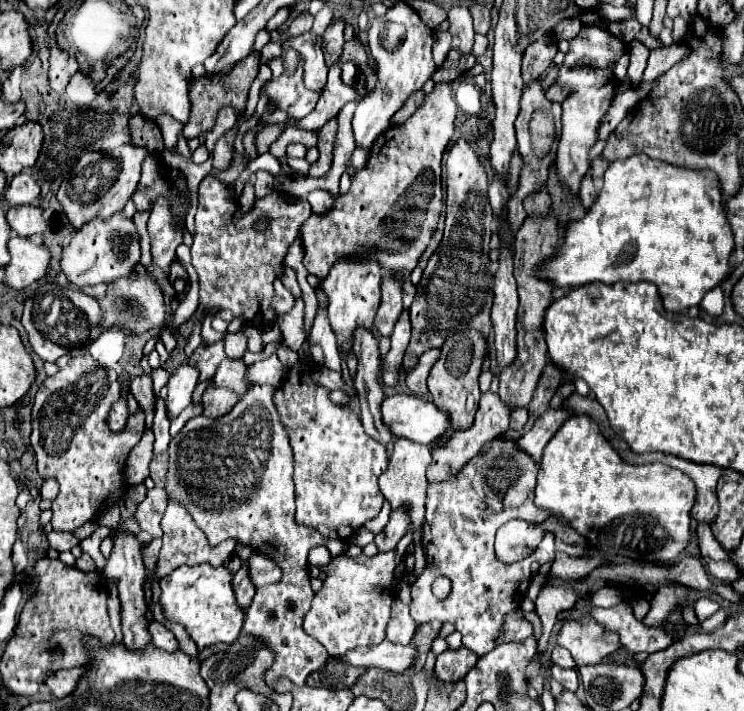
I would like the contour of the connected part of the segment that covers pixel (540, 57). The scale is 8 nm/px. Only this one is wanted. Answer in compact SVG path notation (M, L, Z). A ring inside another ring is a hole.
M545 34L541 40L527 46L523 54L523 80L529 82L529 78L537 80L553 62L553 56L557 54L557 40L551 38L551 34Z

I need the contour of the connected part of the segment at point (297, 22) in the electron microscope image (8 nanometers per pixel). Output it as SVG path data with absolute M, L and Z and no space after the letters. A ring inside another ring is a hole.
M305 10L299 16L295 16L295 20L289 24L289 28L283 32L283 38L291 38L291 36L299 36L303 32L309 32L313 24L313 16Z

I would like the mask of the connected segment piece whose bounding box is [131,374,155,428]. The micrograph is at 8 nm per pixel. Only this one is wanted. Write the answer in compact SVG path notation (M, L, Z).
M137 376L131 380L131 392L135 400L143 406L145 410L145 428L151 428L153 425L153 404L155 404L155 392L151 384L151 376Z

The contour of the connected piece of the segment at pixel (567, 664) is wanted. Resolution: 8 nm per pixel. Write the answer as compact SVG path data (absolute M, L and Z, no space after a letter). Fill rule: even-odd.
M555 646L555 650L551 652L551 660L553 660L553 664L557 664L561 668L575 668L575 662L573 662L571 654L561 646Z

